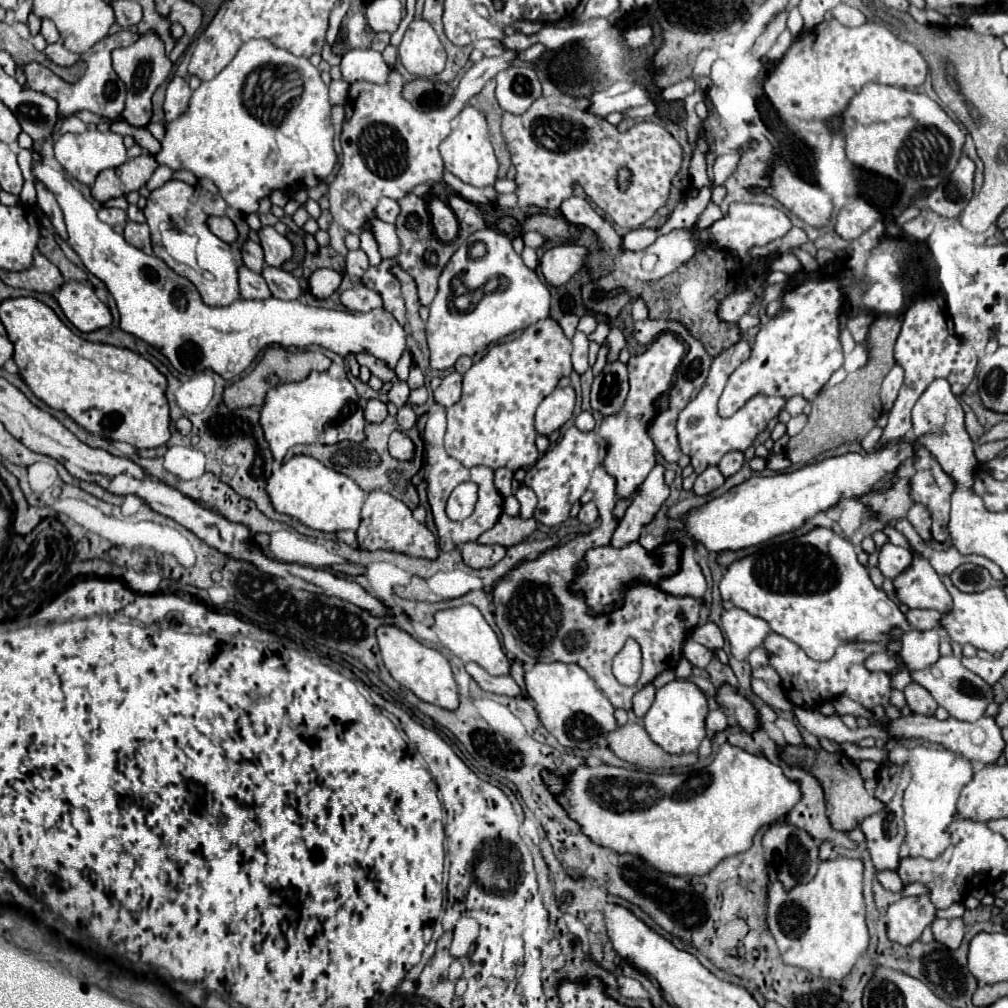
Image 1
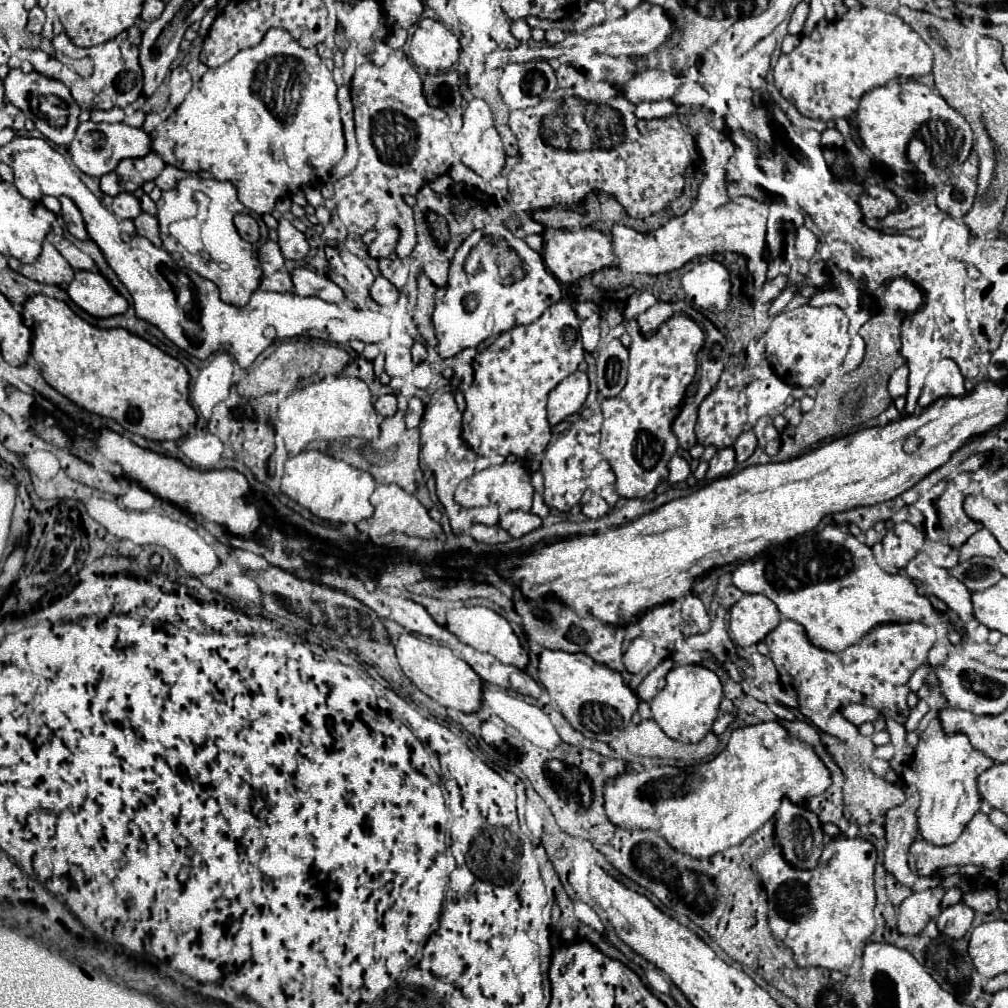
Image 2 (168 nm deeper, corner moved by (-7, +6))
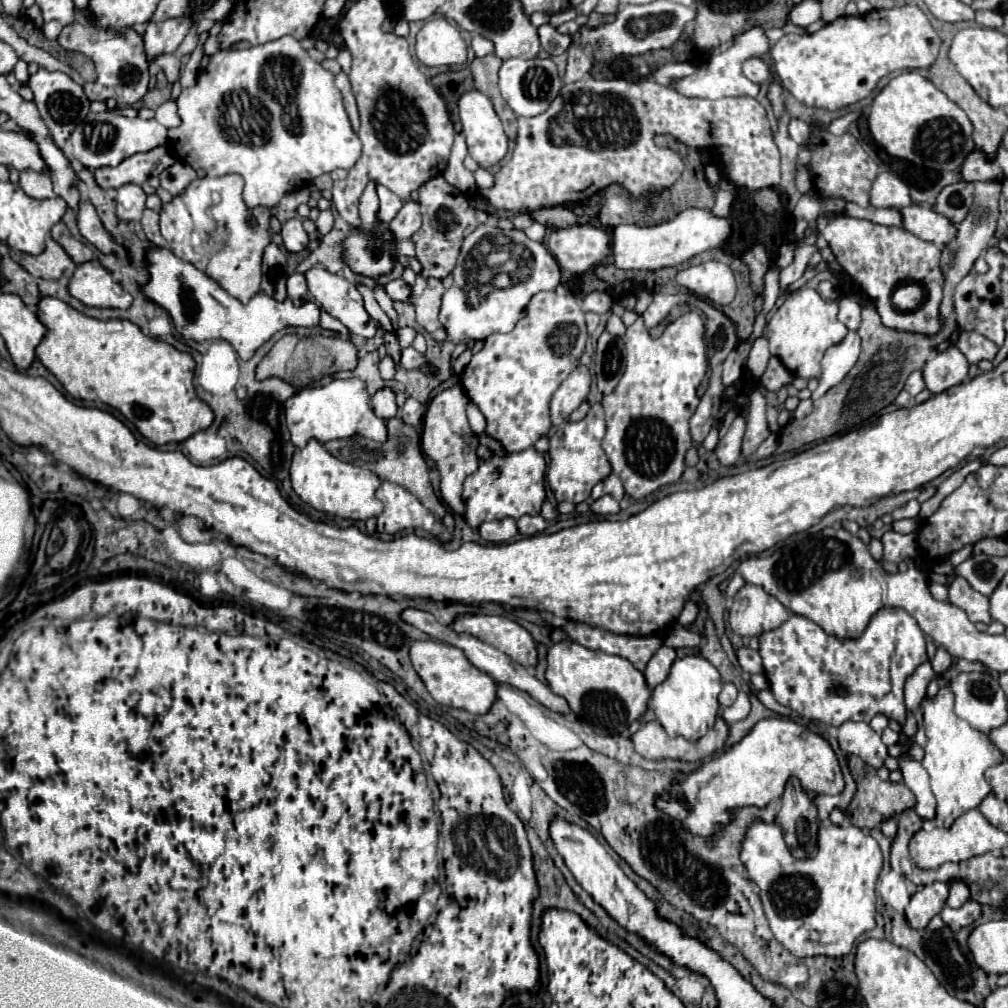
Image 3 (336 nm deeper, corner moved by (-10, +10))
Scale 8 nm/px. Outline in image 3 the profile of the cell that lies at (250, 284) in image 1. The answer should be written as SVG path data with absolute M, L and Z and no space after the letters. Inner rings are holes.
M292 274L288 278L288 296L292 302L296 302L296 306L300 306L300 302L304 302L304 298L308 298L308 286L306 286L306 278L304 274Z

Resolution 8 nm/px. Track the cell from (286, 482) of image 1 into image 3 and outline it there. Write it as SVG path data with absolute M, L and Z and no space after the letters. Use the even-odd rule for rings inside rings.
M314 438L302 450L294 452L290 480L292 480L294 492L306 504L332 516L350 518L350 520L368 520L372 516L378 516L382 510L382 502L376 498L376 490L382 484L382 480L370 470L364 470L364 468L358 468L354 464L334 458Z

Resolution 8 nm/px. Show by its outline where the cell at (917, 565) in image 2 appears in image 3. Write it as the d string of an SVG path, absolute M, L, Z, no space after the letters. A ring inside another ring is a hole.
M958 576L950 584L948 592L950 592L950 602L962 608L972 622L984 622L984 624L992 622L992 616L988 614L988 596L982 596L976 590L972 590L964 578Z

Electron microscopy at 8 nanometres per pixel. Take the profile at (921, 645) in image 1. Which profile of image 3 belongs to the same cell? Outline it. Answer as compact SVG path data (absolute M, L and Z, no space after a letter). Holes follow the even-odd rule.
M880 608L868 622L864 634L856 640L826 634L818 624L800 614L790 614L780 628L760 634L758 640L758 654L762 656L764 674L774 698L800 716L818 720L826 726L842 726L848 720L870 722L876 714L884 714L886 718L894 718L902 724L906 716L904 682L916 670L916 666L928 660L924 632L904 608Z

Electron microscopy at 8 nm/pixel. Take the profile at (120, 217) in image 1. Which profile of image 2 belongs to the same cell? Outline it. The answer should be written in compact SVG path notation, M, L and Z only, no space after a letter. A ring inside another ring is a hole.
M127 192L113 198L111 210L113 210L113 214L117 214L117 218L137 218L141 214L139 202Z

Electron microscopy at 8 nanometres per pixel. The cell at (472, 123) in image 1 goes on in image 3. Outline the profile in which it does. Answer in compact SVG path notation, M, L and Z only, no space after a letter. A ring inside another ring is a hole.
M470 90L458 102L458 116L470 156L482 168L498 164L508 152L508 138L492 102L478 90Z

